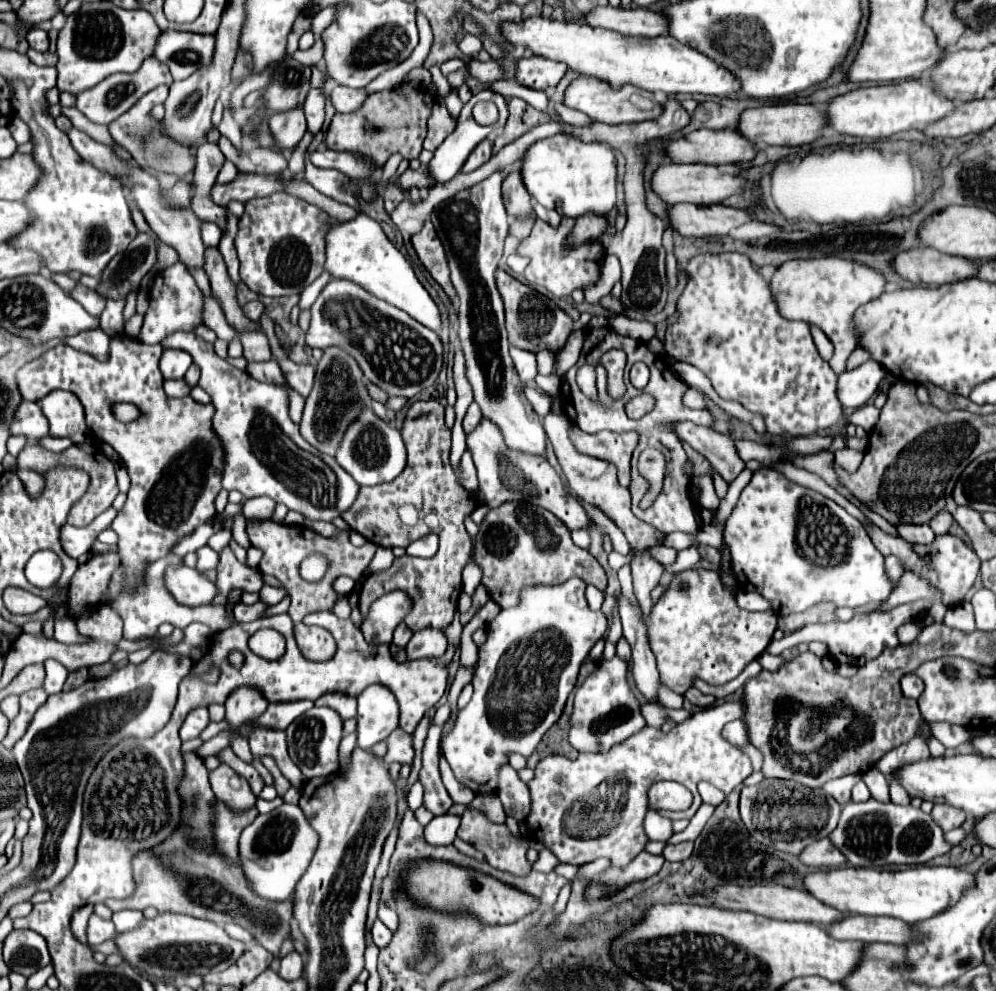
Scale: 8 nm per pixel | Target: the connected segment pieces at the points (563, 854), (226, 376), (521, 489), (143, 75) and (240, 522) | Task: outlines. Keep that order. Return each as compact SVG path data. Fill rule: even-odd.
M741 699L725 701L721 705L711 705L697 711L689 721L675 725L669 733L645 725L641 731L637 731L623 743L613 745L607 753L579 753L575 761L563 755L543 757L535 767L535 777L527 783L531 791L531 811L525 819L529 837L543 843L561 863L581 867L599 857L605 857L611 867L627 867L629 861L635 859L649 843L649 837L645 835L643 829L643 819L647 813L647 789L651 787L651 783L661 779L673 779L685 785L693 793L691 807L687 811L661 811L661 815L669 819L691 819L701 805L701 795L695 791L699 781L709 781L725 795L729 795L753 771L749 757L743 751L739 751L739 747L729 745L721 737L721 729L725 723L741 719L743 715L741 709L743 709Z
M175 331L167 335L161 341L163 349L183 349L187 351L193 361L201 369L201 379L199 387L203 387L215 405L215 415L213 415L213 431L219 437L225 453L225 469L223 469L223 489L233 491L237 489L243 493L245 499L251 497L271 497L275 503L287 505L291 511L301 513L305 519L311 521L333 521L341 517L357 499L359 485L355 479L329 455L323 455L315 447L311 447L307 441L301 439L299 435L299 425L289 419L289 407L287 407L287 391L281 385L273 383L261 383L247 373L235 369L229 365L225 359L217 357L213 351L213 345L197 337L195 333L185 333L185 331Z
M483 417L481 423L471 433L467 433L467 449L473 455L473 461L479 473L479 489L485 493L489 507L499 507L501 503L507 503L507 501L527 501L551 511L569 529L591 527L591 519L587 511L575 497L571 497L559 473L549 465L549 461L539 455L525 455L523 451L509 449L505 445L501 429L493 421Z
M147 57L143 61L143 65L135 73L115 73L115 75L103 79L93 89L81 91L77 95L77 109L85 117L89 117L93 123L109 125L113 119L117 119L119 115L123 115L125 111L129 111L145 93L149 93L151 89L155 89L155 87L159 87L163 83L167 83L167 85L173 83L173 77L169 73L169 67L165 63L161 63L157 57Z
M239 511L235 517L233 517L233 539L239 543L245 549L250 547L250 542L246 533L247 519L243 515L243 511Z

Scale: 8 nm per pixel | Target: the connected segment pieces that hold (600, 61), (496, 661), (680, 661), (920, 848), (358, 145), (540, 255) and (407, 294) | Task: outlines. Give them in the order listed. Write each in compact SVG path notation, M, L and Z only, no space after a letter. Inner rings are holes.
M529 17L521 23L503 21L501 33L507 43L515 47L525 47L533 55L561 61L571 71L605 81L611 89L621 89L623 85L635 85L651 93L703 93L725 97L729 93L739 93L739 81L729 75L715 61L707 59L691 47L683 47L677 39L669 35L659 37L629 37L617 31L589 27L581 21L553 21L545 17Z
M573 577L567 583L557 585L557 587L551 587L551 585L531 585L531 587L525 587L521 591L519 603L515 607L509 607L509 609L501 609L499 611L499 615L487 627L487 641L479 647L479 661L477 661L477 669L475 669L475 677L473 677L473 697L469 701L469 705L459 711L457 723L455 723L453 731L449 733L449 737L443 739L445 759L449 761L449 765L451 765L453 773L455 773L455 779L461 785L473 789L475 793L493 793L495 787L497 787L497 769L503 763L507 763L507 753L509 751L515 751L515 753L521 753L523 757L529 757L535 751L535 747L537 747L539 739L543 737L543 733L559 719L559 715L561 715L561 711L565 707L567 697L569 697L569 693L575 687L575 681L577 681L577 675L579 675L579 669L581 669L585 657L589 655L589 651L595 645L595 641L599 637L603 637L605 631L607 631L607 619L605 619L605 615L601 611L591 611L589 609L587 599L585 599L585 583L581 579L577 579L577 577Z
M703 567L673 575L663 595L651 609L647 623L649 647L657 657L661 683L671 691L685 695L693 679L705 679L723 685L735 679L747 663L757 659L769 645L777 629L773 611L749 613L735 601L735 591L727 589L717 571Z
M869 799L865 803L851 803L849 809L841 811L837 827L829 833L831 843L845 855L855 867L883 867L891 863L919 865L933 857L949 853L951 845L943 839L943 831L931 815L911 805L899 807L893 803L879 803Z
M397 87L391 91L373 93L357 111L333 115L325 145L335 151L349 149L361 155L379 157L379 165L383 165L395 151L403 153L405 159L415 159L423 149L421 145L427 131L427 115L431 115L431 103L433 99L425 93L425 89Z
M541 219L535 221L531 235L517 247L519 255L525 255L531 259L529 267L525 269L525 279L533 285L545 287L547 291L551 291L555 297L567 297L571 295L573 289L581 287L589 287L599 279L601 273L601 265L603 265L603 247L597 241L591 243L581 243L581 245L573 245L569 249L563 247L563 239L571 233L573 229L573 219L563 219L563 223L559 227L551 227L547 223L543 223ZM595 271L595 273L589 273Z
M357 215L353 221L327 229L325 235L325 271L335 279L349 279L369 291L371 295L387 301L389 305L405 311L415 321L423 323L431 331L439 331L441 319L435 301L415 277L409 261L387 239L381 225L367 215Z

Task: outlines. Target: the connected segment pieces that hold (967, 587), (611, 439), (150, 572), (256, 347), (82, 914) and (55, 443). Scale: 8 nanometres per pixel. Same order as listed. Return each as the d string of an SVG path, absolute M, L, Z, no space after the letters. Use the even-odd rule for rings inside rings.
M867 523L865 531L871 537L873 545L883 553L883 557L895 555L903 563L905 571L917 573L921 579L929 581L929 585L941 593L941 599L947 607L963 601L965 595L971 591L977 575L979 575L979 557L977 557L977 553L973 551L971 545L967 545L961 537L957 537L953 533L935 535L933 543L917 545L917 543L907 543L905 539L901 539L897 535L889 535L889 533L881 531L875 523Z
M571 423L569 427L569 437L579 453L599 457L605 461L611 461L619 469L619 481L623 487L629 487L629 461L631 453L639 443L639 433L637 431L627 431L627 433L613 433L613 431L601 431L595 435L579 431Z
M167 555L163 559L157 559L153 561L149 567L147 567L147 577L145 577L145 583L135 591L135 593L129 593L123 585L123 577L121 577L121 567L117 567L113 579L111 579L111 589L105 591L105 599L103 603L109 603L123 619L125 627L123 627L123 637L125 639L139 639L139 637L153 637L157 633L157 627L161 623L171 623L179 629L185 629L187 625L195 623L195 621L201 621L205 625L211 627L213 633L217 631L223 631L231 625L231 619L229 619L229 613L227 613L227 607L225 605L199 605L199 607L187 607L187 605L181 605L173 599L173 595L167 591L165 583L163 583L163 575L169 567L181 567L183 565L183 557L179 555Z
M247 329L247 331L243 331L239 335L239 341L243 345L243 357L249 363L255 363L255 361L271 361L273 359L269 341L267 341L267 337L265 337L263 331Z
M85 905L81 909L77 909L73 913L73 919L71 919L71 933L75 935L75 939L79 939L79 943L87 943L87 921L89 921L89 915L93 913L93 905Z
M43 437L43 439L39 439L39 441L37 441L37 445L45 447L47 451L61 453L61 451L65 451L67 447L71 447L71 445L73 445L73 441L71 441L71 439L67 439L67 437L63 437L63 439L55 439L55 437Z

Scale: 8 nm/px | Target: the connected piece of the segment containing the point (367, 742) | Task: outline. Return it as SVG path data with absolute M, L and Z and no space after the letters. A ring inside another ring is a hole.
M383 685L367 687L357 701L357 745L371 749L375 743L387 739L395 727L399 727L399 703Z

